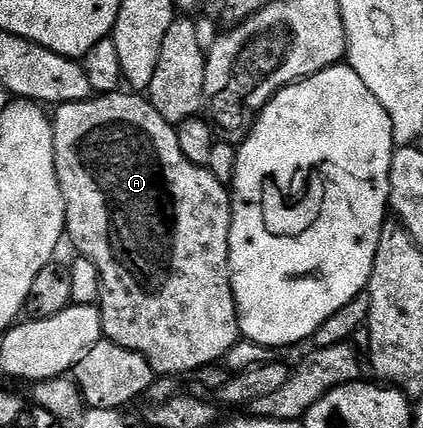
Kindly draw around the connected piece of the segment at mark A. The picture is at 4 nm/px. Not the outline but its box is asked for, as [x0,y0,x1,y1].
[53,91,240,377]

